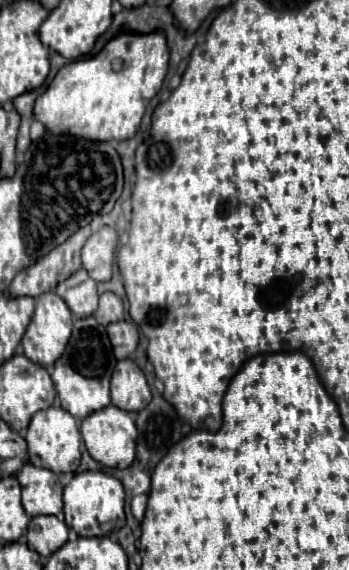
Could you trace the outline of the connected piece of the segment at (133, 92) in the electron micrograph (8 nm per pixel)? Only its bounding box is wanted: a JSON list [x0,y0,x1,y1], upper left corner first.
[35,31,169,141]

